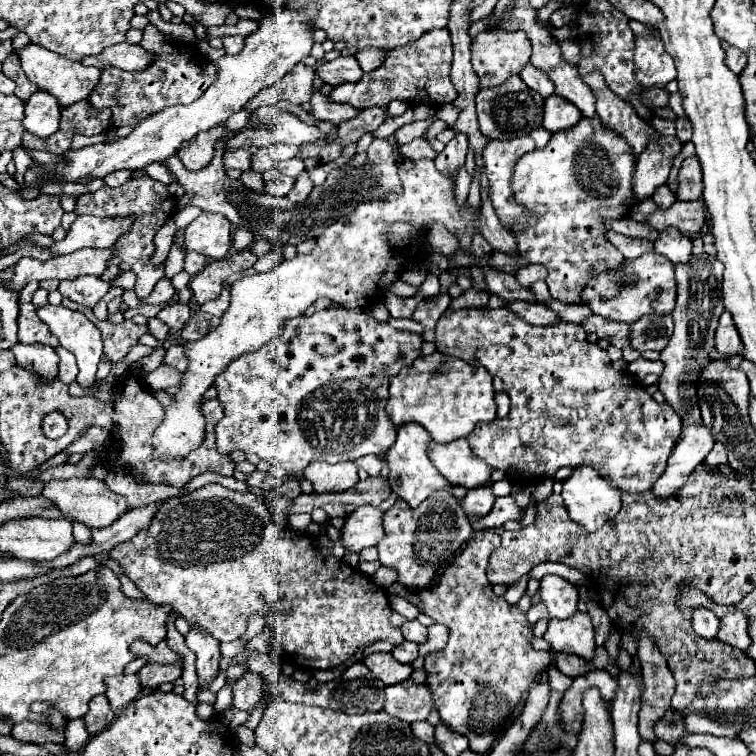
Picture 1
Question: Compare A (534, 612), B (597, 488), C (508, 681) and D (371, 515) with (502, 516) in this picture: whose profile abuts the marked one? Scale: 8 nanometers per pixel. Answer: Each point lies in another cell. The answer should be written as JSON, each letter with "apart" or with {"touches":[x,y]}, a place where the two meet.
{"A":"apart","B":"apart","C":{"touches":[487,529]},"D":"apart"}

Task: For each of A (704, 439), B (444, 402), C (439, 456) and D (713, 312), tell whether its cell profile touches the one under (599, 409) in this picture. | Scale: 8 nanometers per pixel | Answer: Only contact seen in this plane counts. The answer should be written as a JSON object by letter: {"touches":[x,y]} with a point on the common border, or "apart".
{"A":{"touches":[668,458]},"B":{"touches":[466,361]},"C":{"touches":[478,455]},"D":{"touches":[675,411]}}

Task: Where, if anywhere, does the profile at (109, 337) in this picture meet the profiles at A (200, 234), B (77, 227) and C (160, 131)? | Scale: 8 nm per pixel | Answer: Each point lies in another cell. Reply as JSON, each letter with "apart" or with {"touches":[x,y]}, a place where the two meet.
{"A":"apart","B":"apart","C":"apart"}

